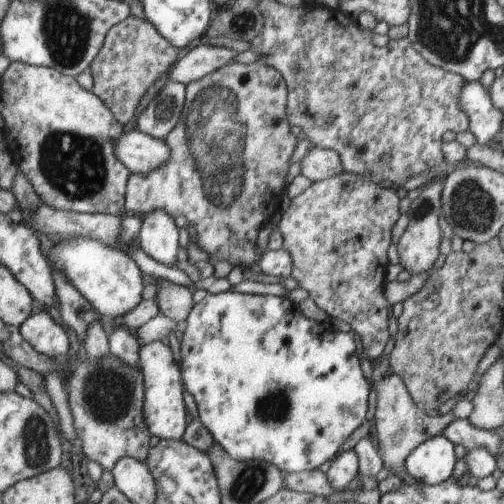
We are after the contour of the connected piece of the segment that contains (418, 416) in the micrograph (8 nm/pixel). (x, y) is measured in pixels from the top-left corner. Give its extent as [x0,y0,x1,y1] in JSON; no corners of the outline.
[371,356,456,485]

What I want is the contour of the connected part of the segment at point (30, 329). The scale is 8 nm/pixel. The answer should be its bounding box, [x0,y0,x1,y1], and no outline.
[19,311,69,358]

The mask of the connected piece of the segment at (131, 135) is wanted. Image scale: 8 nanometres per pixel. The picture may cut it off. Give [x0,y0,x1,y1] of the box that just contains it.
[114,126,170,174]

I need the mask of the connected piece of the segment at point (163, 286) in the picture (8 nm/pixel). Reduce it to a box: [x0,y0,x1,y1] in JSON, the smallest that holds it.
[145,276,192,327]

